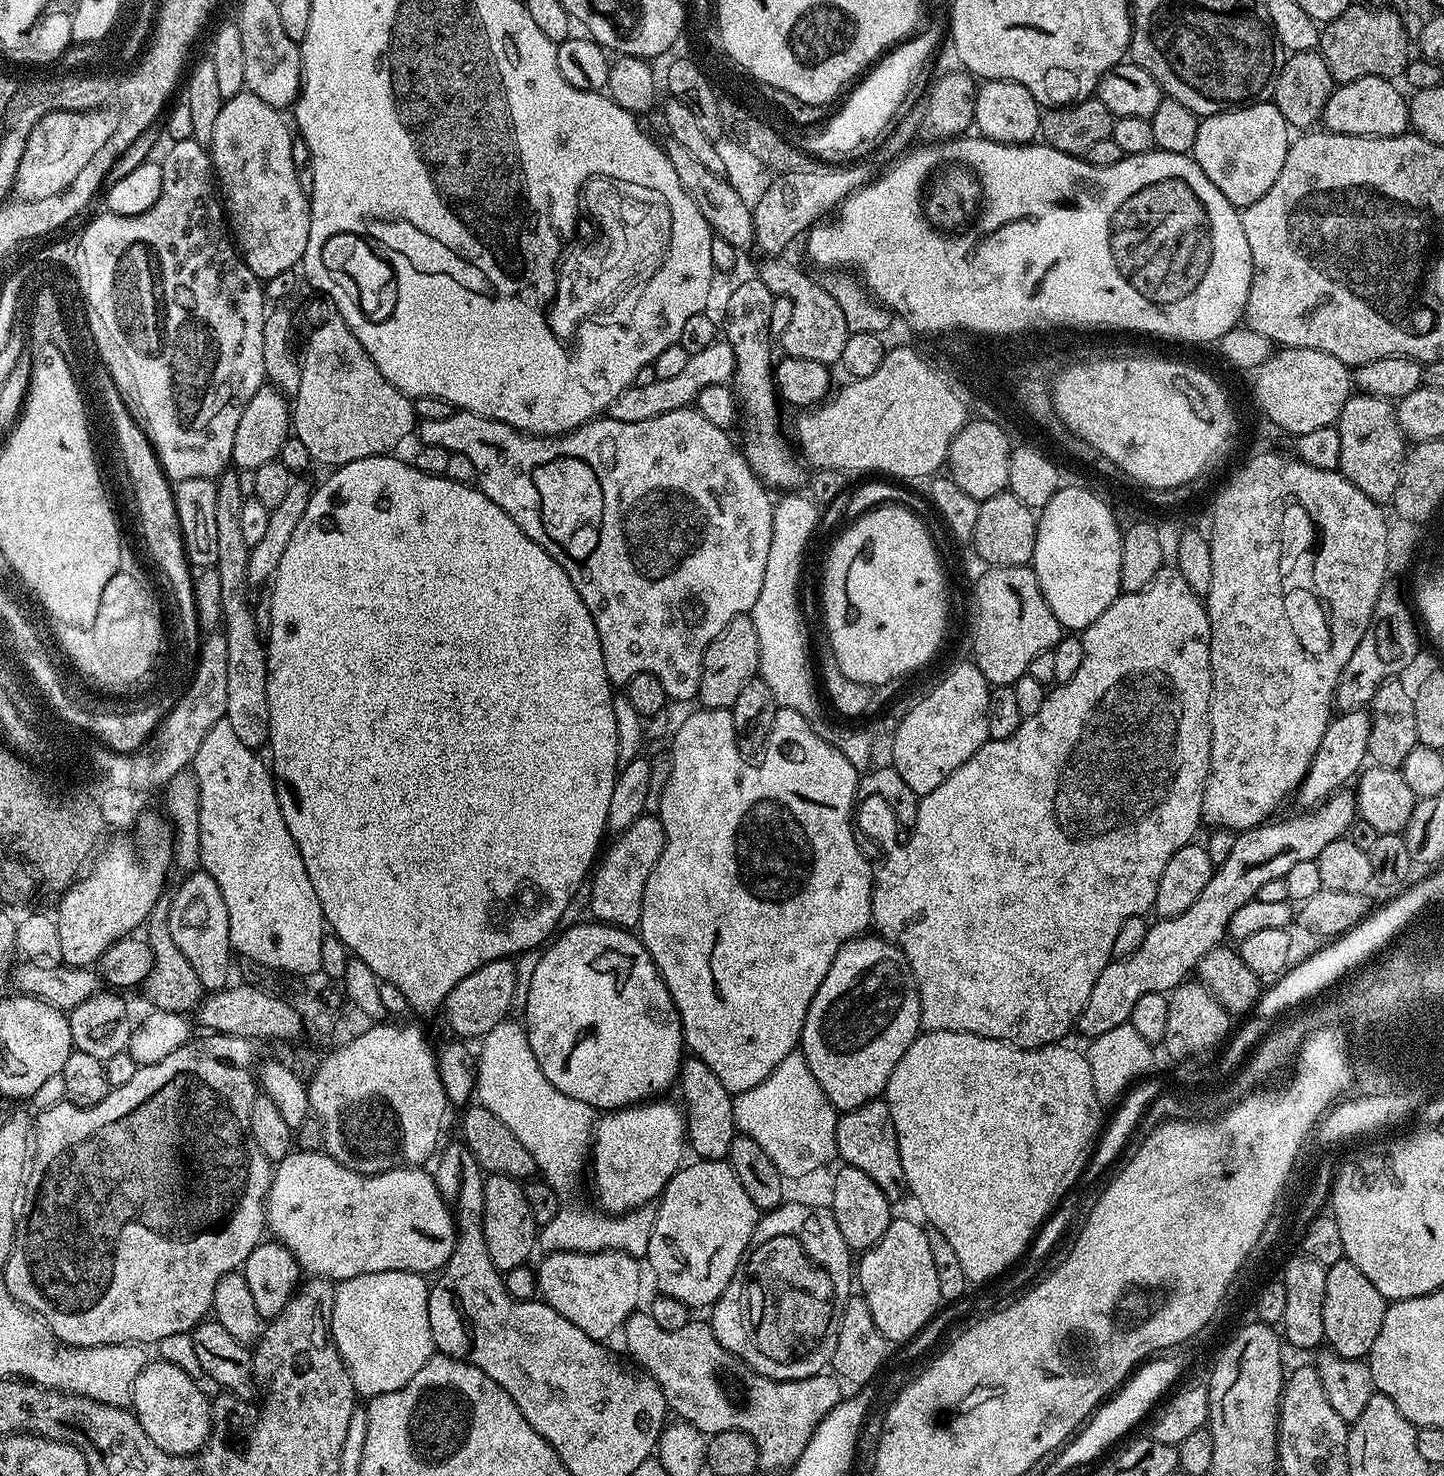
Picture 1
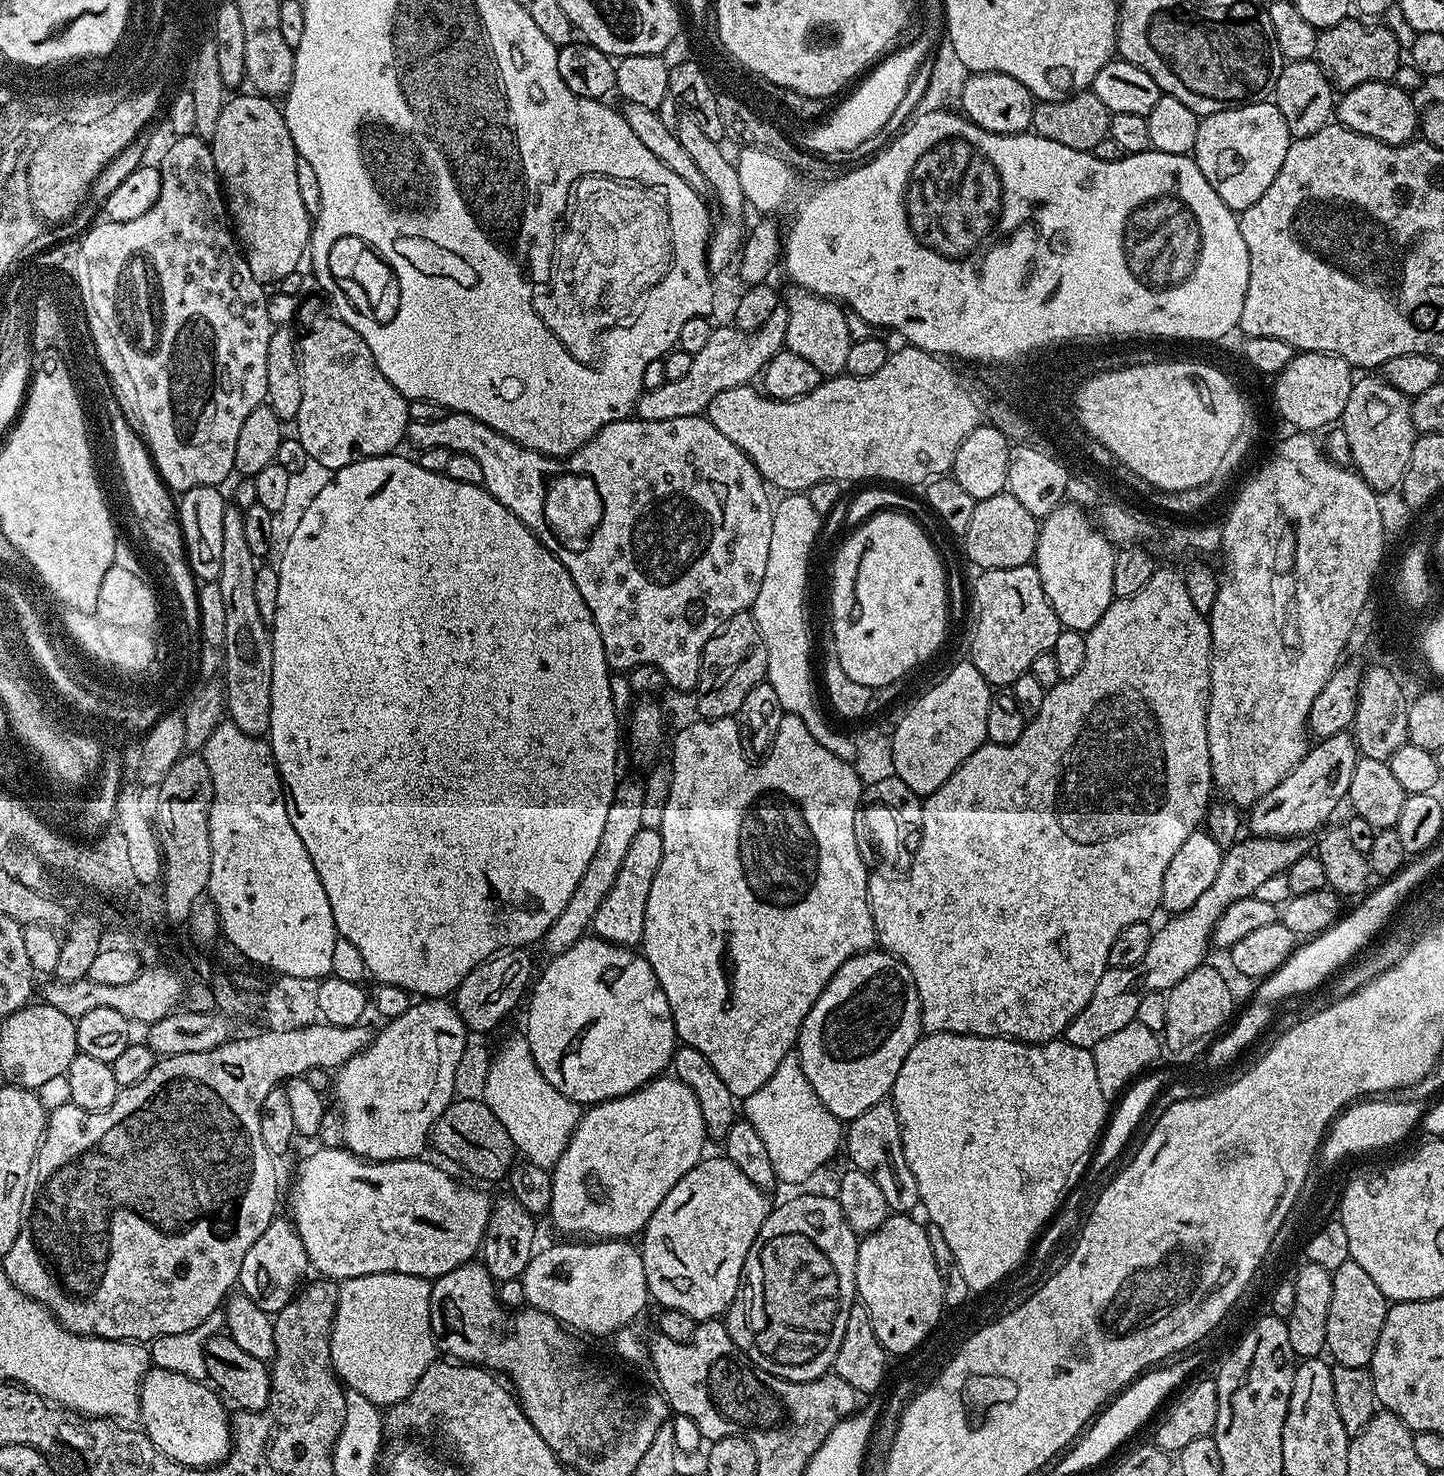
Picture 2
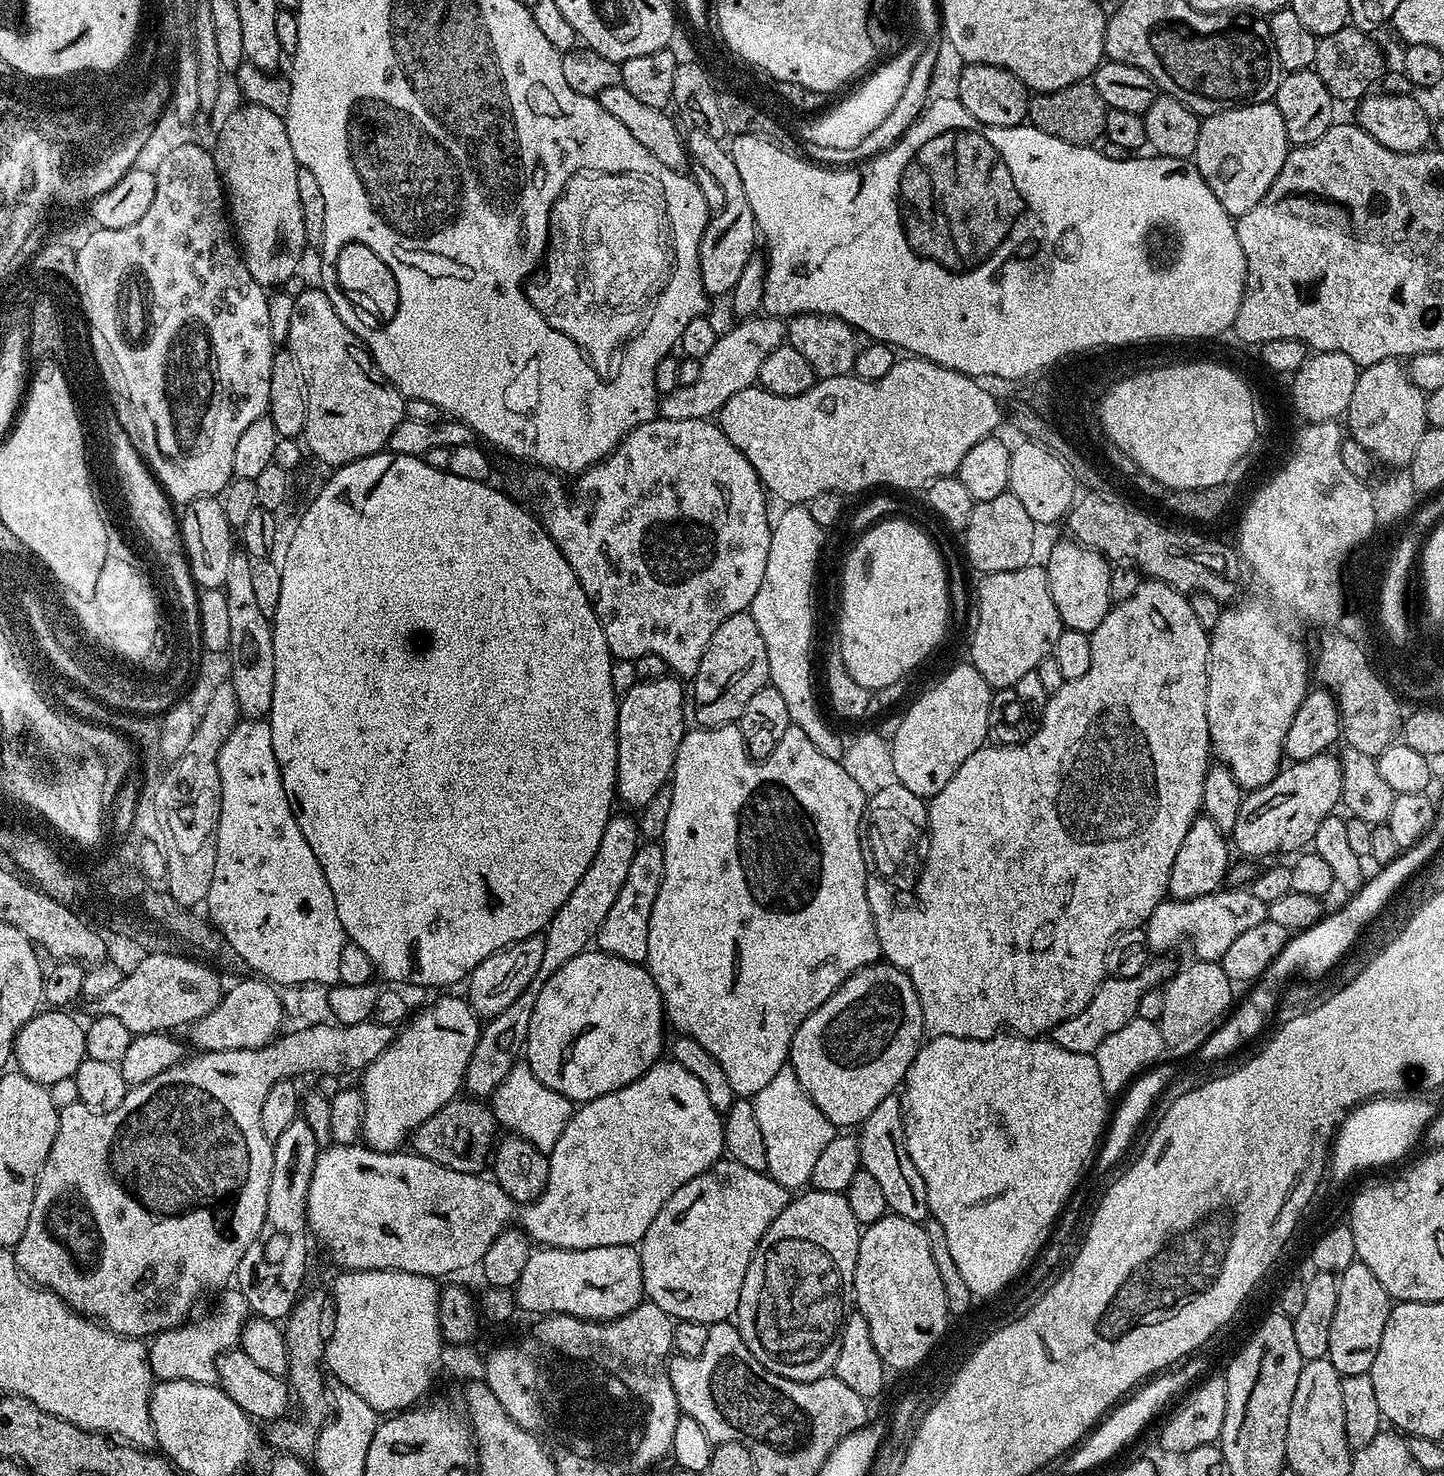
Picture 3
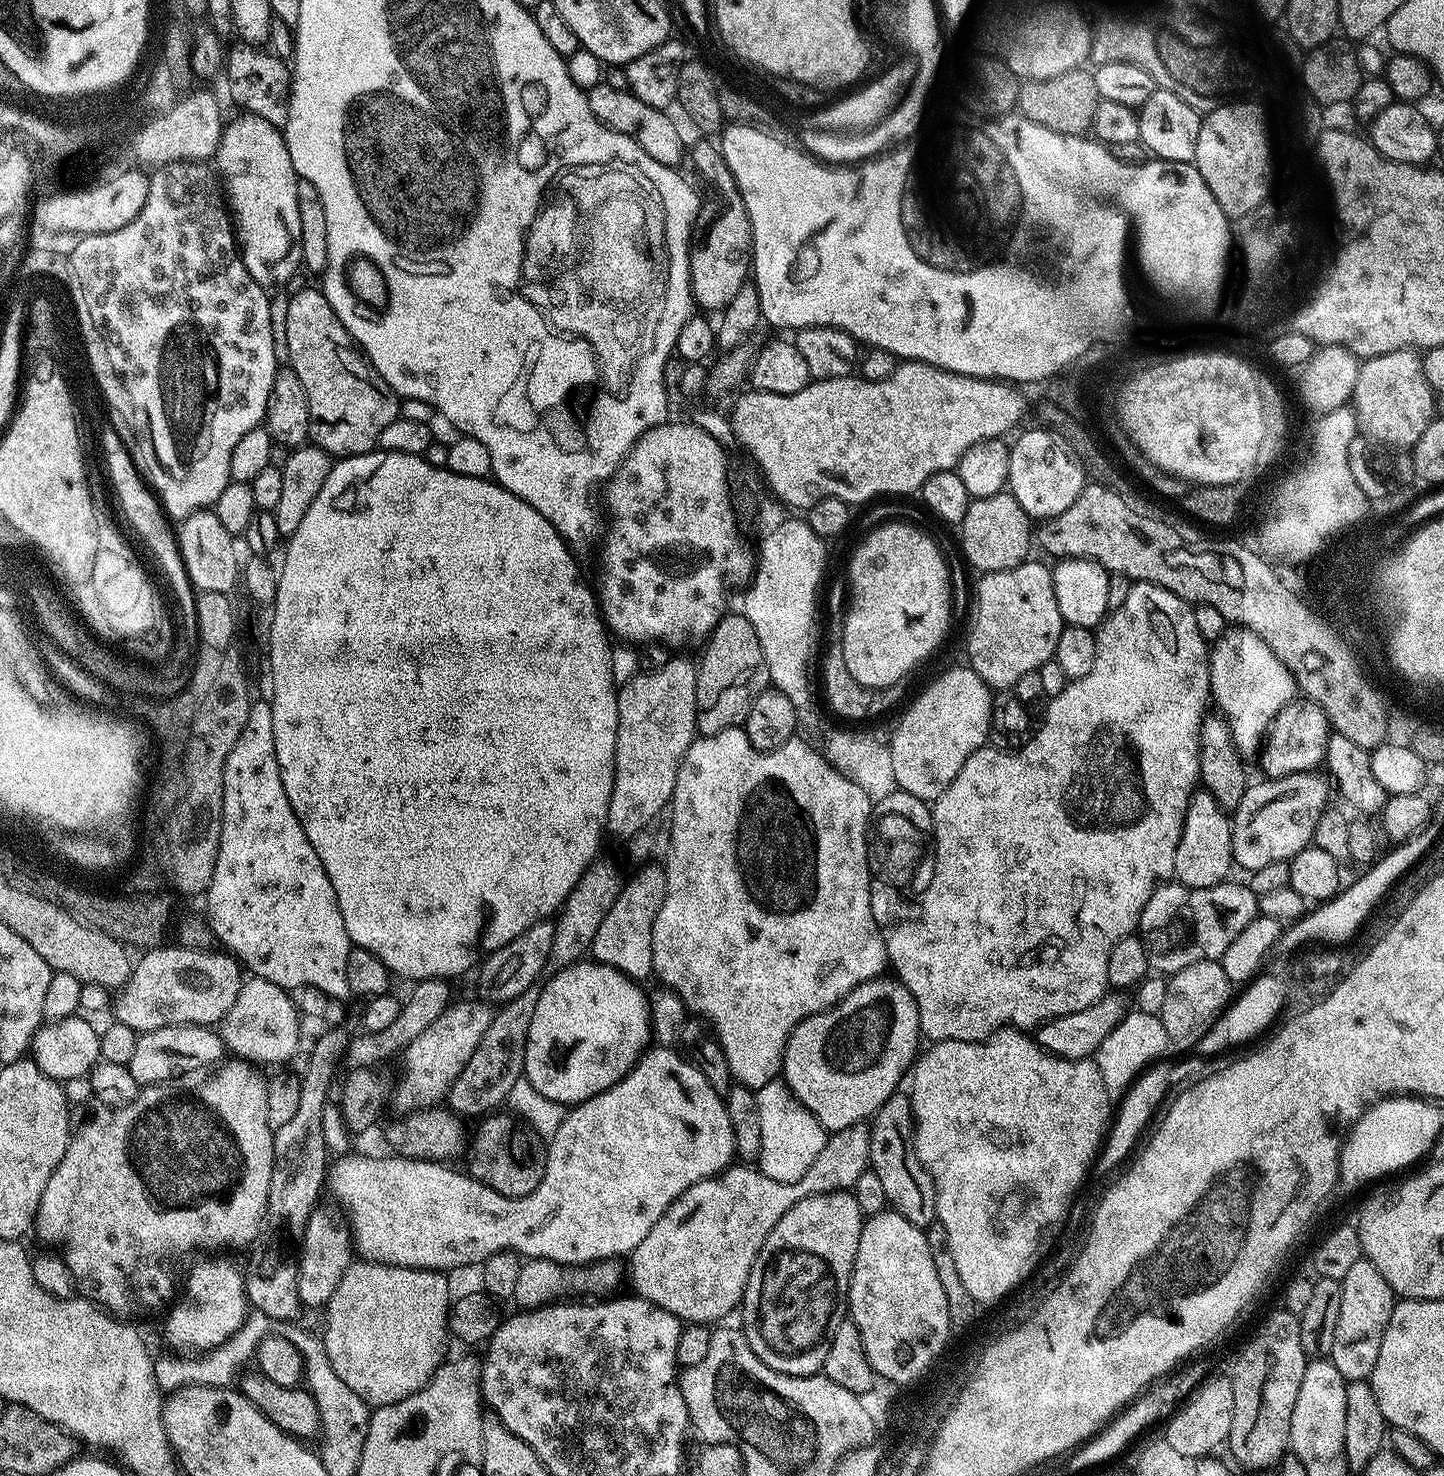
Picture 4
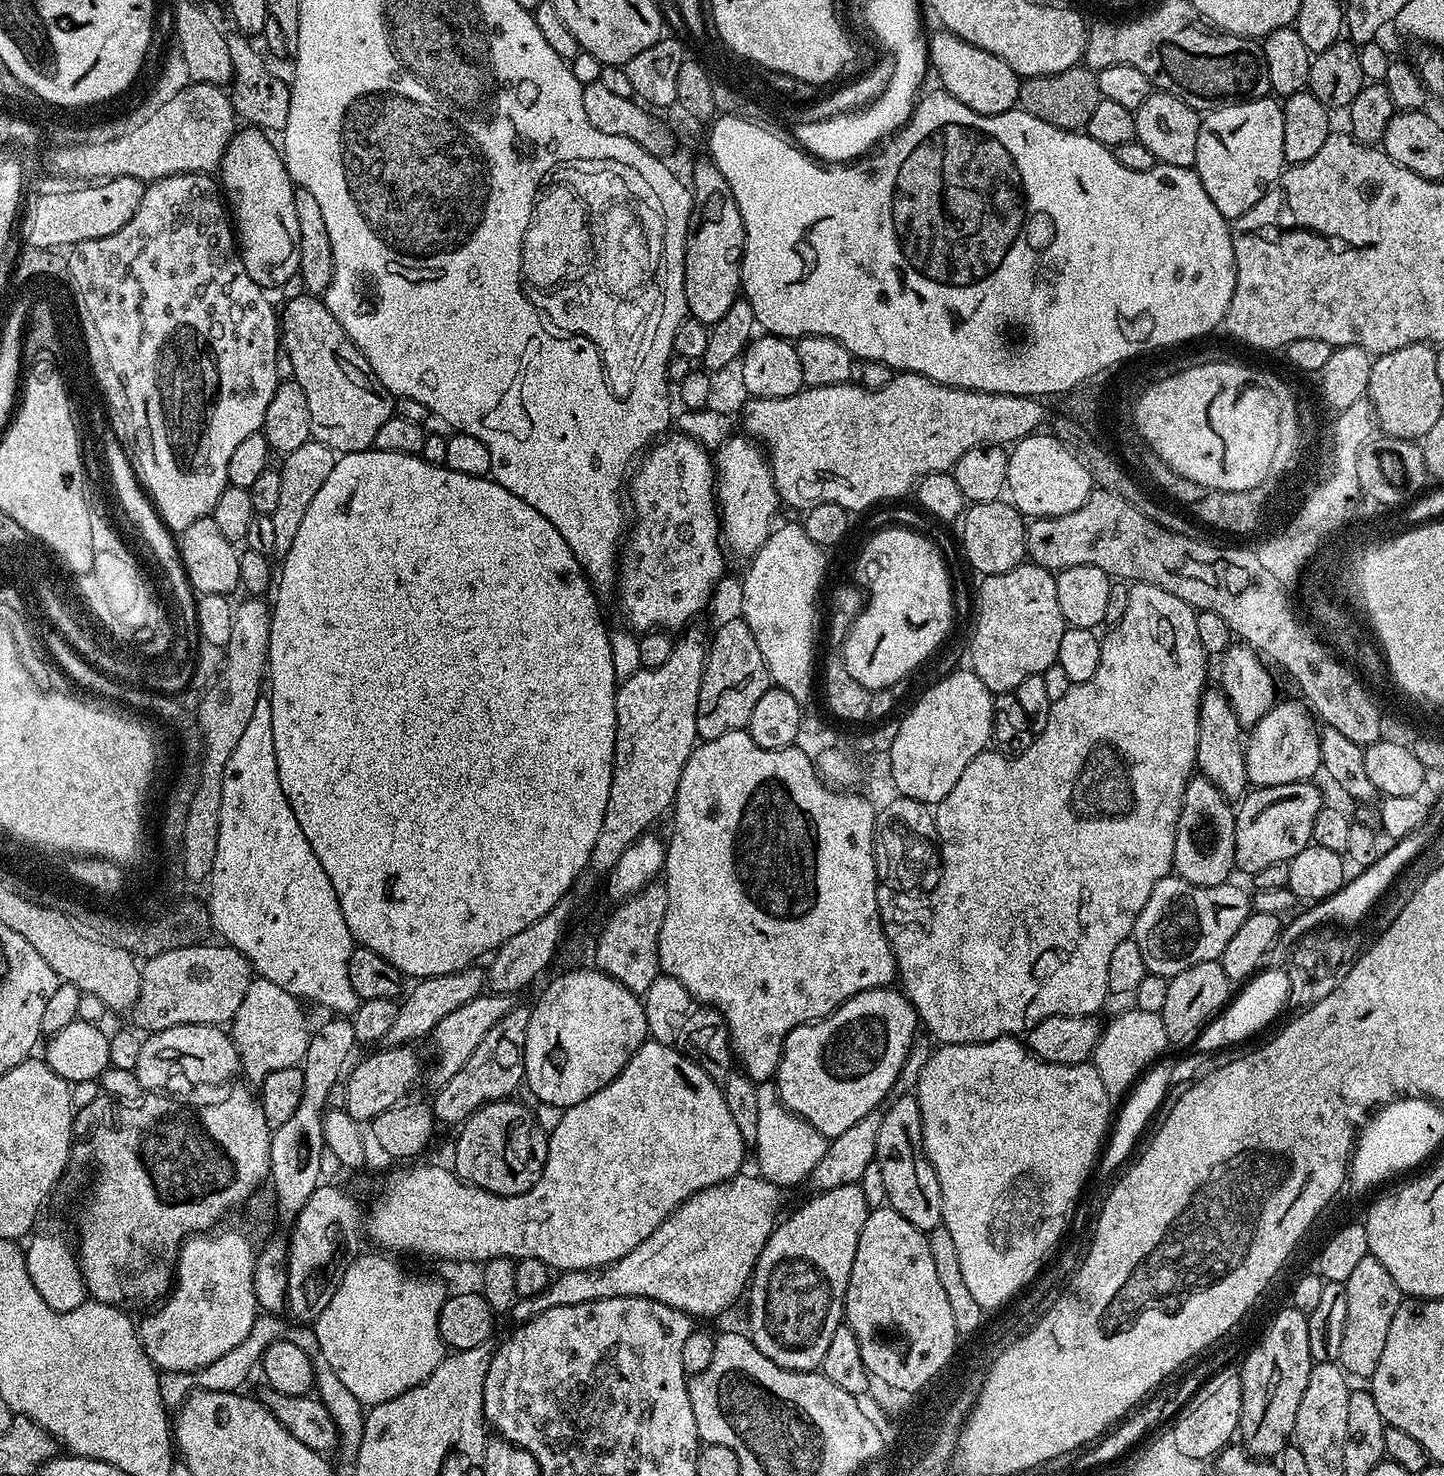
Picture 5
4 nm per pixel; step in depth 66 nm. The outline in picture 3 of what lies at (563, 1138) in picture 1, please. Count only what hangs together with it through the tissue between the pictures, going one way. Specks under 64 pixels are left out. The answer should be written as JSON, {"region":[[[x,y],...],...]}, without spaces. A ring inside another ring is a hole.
{"region":[[[526,1062],[516,1063],[506,1078],[502,1078],[498,1090],[494,1090],[490,1098],[490,1107],[496,1116],[497,1125],[504,1127],[505,1124],[509,1133],[526,1138],[539,1152],[545,1154],[551,1153],[574,1111],[573,1101],[547,1088]]]}

